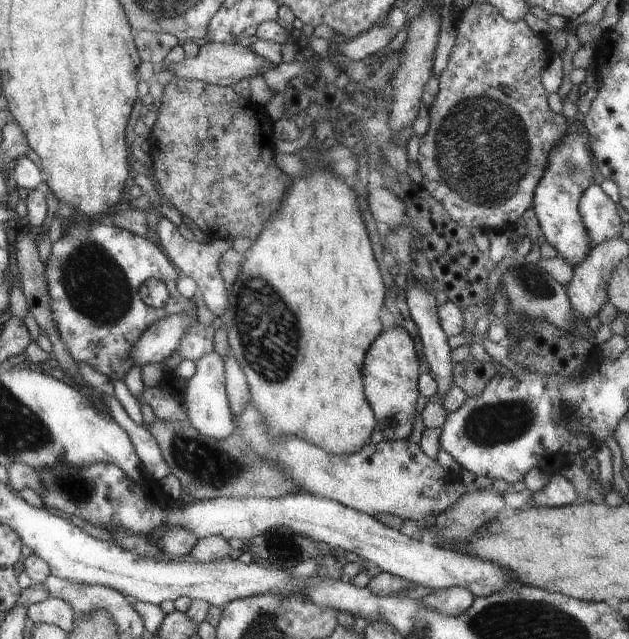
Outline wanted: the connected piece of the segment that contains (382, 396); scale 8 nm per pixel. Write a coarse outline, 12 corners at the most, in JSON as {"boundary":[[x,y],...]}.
{"boundary":[[380,331],[362,383],[383,439],[410,438],[418,344]]}

